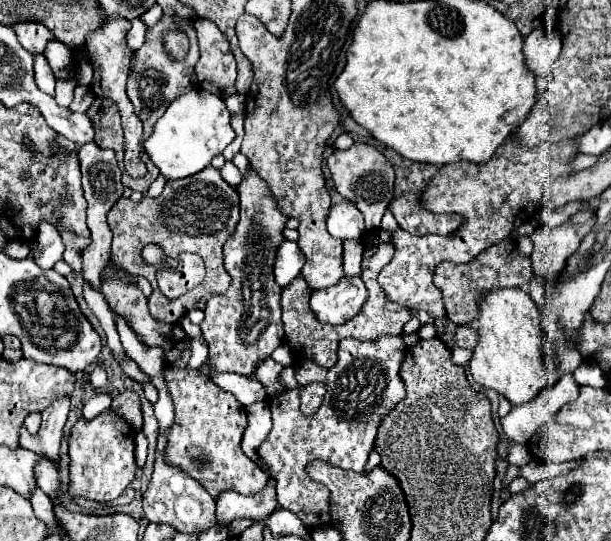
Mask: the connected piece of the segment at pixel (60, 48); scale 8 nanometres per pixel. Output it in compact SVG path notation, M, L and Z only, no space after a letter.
M55 39L49 41L49 47L45 51L45 57L51 65L51 71L57 81L75 79L75 59L71 55L71 49L63 43L57 43Z

